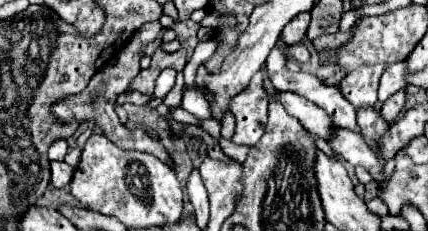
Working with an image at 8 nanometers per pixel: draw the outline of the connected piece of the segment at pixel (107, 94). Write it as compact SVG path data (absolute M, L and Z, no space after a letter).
M149 22L149 24L145 24L143 30L139 30L139 32L125 44L125 48L121 48L121 52L119 52L119 62L117 62L115 66L107 66L107 68L99 70L99 72L91 78L89 86L87 86L81 94L71 96L71 98L67 98L67 100L63 100L63 102L57 102L57 104L53 106L53 114L59 116L59 120L63 120L63 122L75 122L75 120L79 120L79 122L89 122L89 120L93 120L95 124L101 126L103 134L105 134L113 144L119 144L119 148L129 148L129 150L139 150L139 152L153 154L155 158L163 160L163 164L167 164L169 168L173 168L173 160L171 160L167 148L165 148L157 138L153 138L153 136L149 136L147 132L143 132L141 128L135 128L135 130L133 130L133 128L123 126L123 124L119 122L119 116L117 116L115 106L113 106L115 98L117 98L121 92L127 92L131 80L139 74L139 54L145 50L145 46L147 46L149 42L153 42L153 40L159 36L161 30L163 30L163 28L161 28L159 22Z

